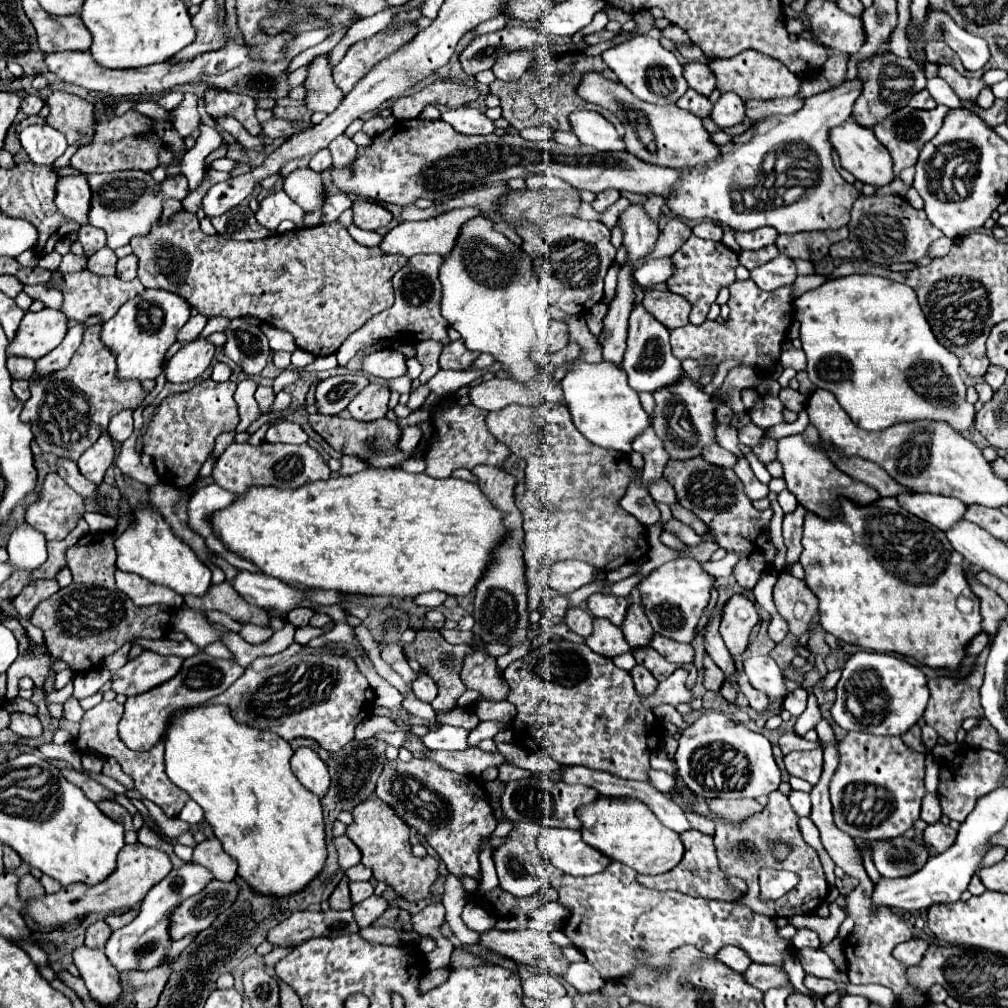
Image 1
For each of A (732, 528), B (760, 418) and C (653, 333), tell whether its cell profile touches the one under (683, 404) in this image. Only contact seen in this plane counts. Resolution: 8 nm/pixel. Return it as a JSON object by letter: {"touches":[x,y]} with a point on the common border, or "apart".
{"A":{"touches":[685,460]},"B":"apart","C":{"touches":[669,385]}}

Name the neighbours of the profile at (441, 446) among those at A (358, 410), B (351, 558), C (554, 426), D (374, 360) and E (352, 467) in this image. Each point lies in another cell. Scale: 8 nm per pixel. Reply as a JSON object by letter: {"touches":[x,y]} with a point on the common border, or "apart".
{"A":"apart","B":{"touches":[435,476]},"C":{"touches":[495,437]},"D":"apart","E":"apart"}

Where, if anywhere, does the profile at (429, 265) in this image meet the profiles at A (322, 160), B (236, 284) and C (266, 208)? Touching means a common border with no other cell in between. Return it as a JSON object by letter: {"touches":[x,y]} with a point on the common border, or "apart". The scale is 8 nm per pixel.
{"A":"apart","B":{"touches":[381,310]},"C":"apart"}

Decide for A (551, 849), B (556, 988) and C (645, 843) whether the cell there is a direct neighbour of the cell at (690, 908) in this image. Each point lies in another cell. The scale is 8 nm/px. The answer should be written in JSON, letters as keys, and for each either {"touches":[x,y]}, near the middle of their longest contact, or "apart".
{"A":{"touches":[580,875]},"B":"apart","C":{"touches":[625,865]}}

